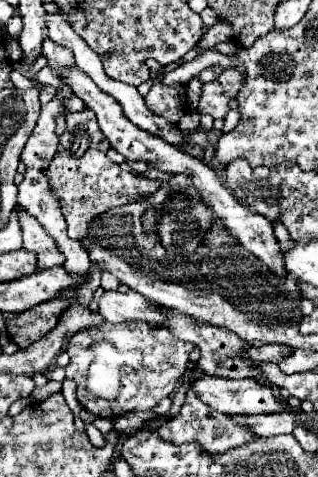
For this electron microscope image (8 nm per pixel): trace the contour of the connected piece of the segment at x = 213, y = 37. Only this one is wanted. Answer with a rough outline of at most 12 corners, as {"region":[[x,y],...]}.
{"region":[[219,20],[201,40],[201,50],[233,38],[233,28]]}

